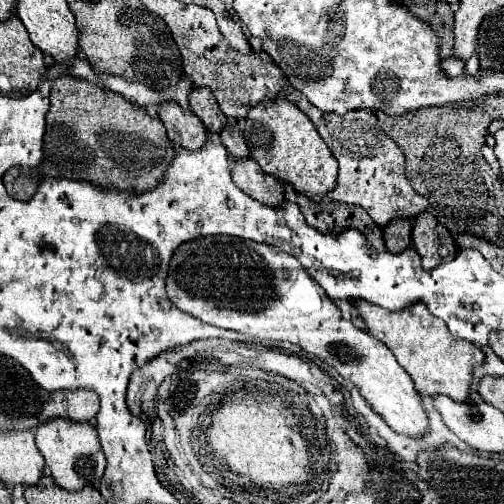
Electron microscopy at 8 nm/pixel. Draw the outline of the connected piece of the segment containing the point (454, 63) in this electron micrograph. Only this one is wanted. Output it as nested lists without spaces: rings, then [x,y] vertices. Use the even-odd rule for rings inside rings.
[[[447,58],[447,60],[441,60],[441,66],[443,66],[443,72],[449,74],[449,78],[457,78],[463,72],[465,62],[461,62],[457,58]]]

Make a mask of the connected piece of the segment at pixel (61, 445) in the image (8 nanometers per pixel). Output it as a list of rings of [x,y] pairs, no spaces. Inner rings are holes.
[[[55,418],[35,430],[35,444],[43,454],[45,466],[57,486],[65,490],[81,490],[85,486],[99,488],[99,480],[105,472],[105,456],[97,432],[91,424],[77,424],[71,420]]]

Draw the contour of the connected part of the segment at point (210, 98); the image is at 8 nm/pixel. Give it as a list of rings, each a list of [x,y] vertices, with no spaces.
[[[193,88],[191,96],[189,96],[189,106],[191,106],[193,114],[201,122],[205,122],[205,128],[209,132],[219,134],[223,130],[223,126],[227,126],[227,116],[221,114],[211,90],[207,90],[207,88]]]

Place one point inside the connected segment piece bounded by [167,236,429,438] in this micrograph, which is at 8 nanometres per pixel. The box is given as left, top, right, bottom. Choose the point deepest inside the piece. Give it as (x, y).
(255, 289)

